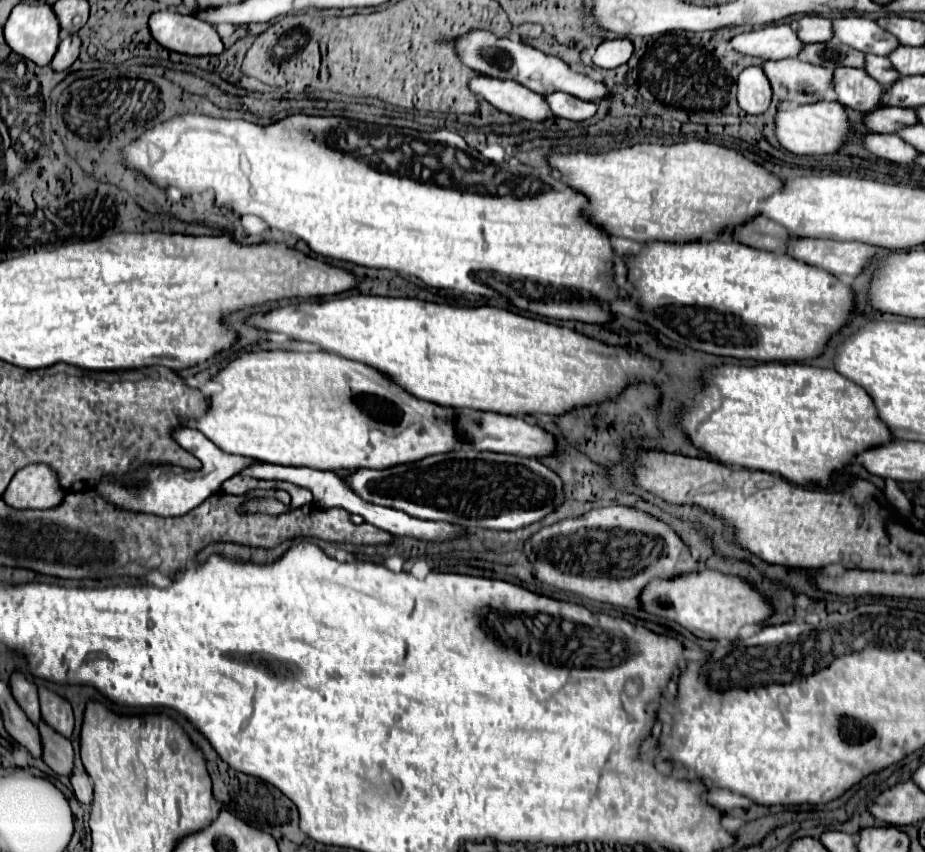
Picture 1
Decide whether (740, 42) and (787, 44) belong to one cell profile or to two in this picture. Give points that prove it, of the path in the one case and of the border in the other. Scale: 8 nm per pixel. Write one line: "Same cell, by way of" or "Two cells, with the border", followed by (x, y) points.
Same cell, by way of (763, 43)

